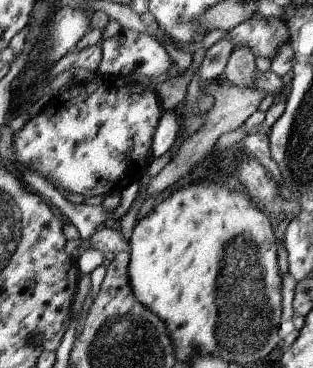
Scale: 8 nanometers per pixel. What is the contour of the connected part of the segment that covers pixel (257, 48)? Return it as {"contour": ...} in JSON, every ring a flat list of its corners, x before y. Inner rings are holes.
{"contour":[[274,17,250,18,229,30,228,34,231,36,233,48,236,45,244,45,255,56,270,59,276,54,281,44,290,42,285,21]]}

